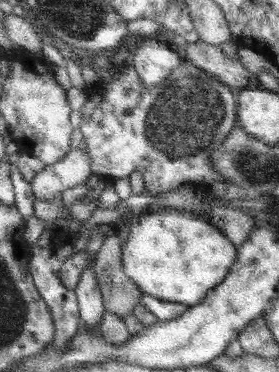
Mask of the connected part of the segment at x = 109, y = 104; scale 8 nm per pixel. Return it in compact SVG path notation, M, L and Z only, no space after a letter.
M184 62L182 65L177 66L161 83L153 87L145 87L142 81L138 79L138 73L131 64L126 64L123 68L126 68L124 74L121 74L116 80L101 80L99 85L96 85L92 90L88 90L87 102L83 105L81 110L82 124L79 129L82 131L84 141L83 148L91 160L92 173L95 173L101 181L105 180L107 183L113 184L117 179L129 177L132 173L140 171L145 185L145 192L148 194L170 192L172 189L177 189L185 182L203 180L209 185L215 181L226 181L225 174L219 172L219 170L212 165L212 161L210 161L213 151L217 151L218 147L225 141L226 137L230 135L231 131L238 127L235 125L235 99L233 99L231 91L223 85L223 82L217 81L207 70Z

